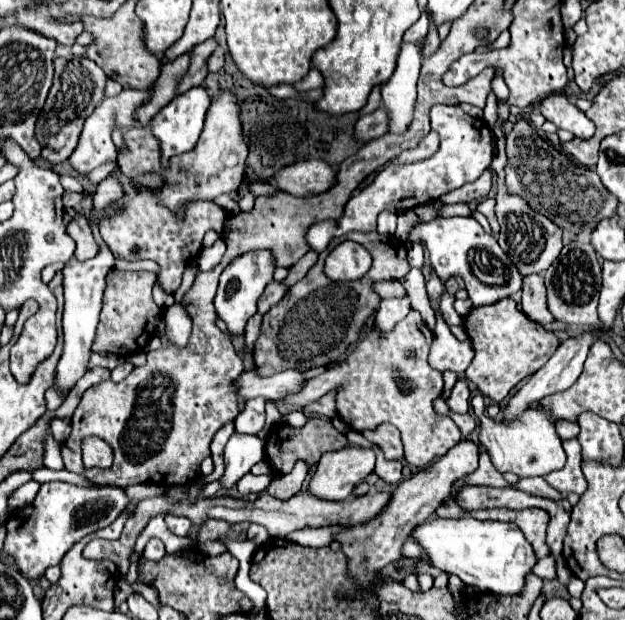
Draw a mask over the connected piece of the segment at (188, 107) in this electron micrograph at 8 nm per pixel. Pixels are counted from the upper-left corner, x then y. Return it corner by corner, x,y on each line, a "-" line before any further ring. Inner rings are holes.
193,87
189,89
185,95
177,95
169,105
165,105
149,123
153,135
159,139
159,147
161,147
161,157
163,159
171,159
173,155
181,155
185,151
191,151
203,131
203,121
205,121
205,113
209,109
209,95
205,93
203,87

